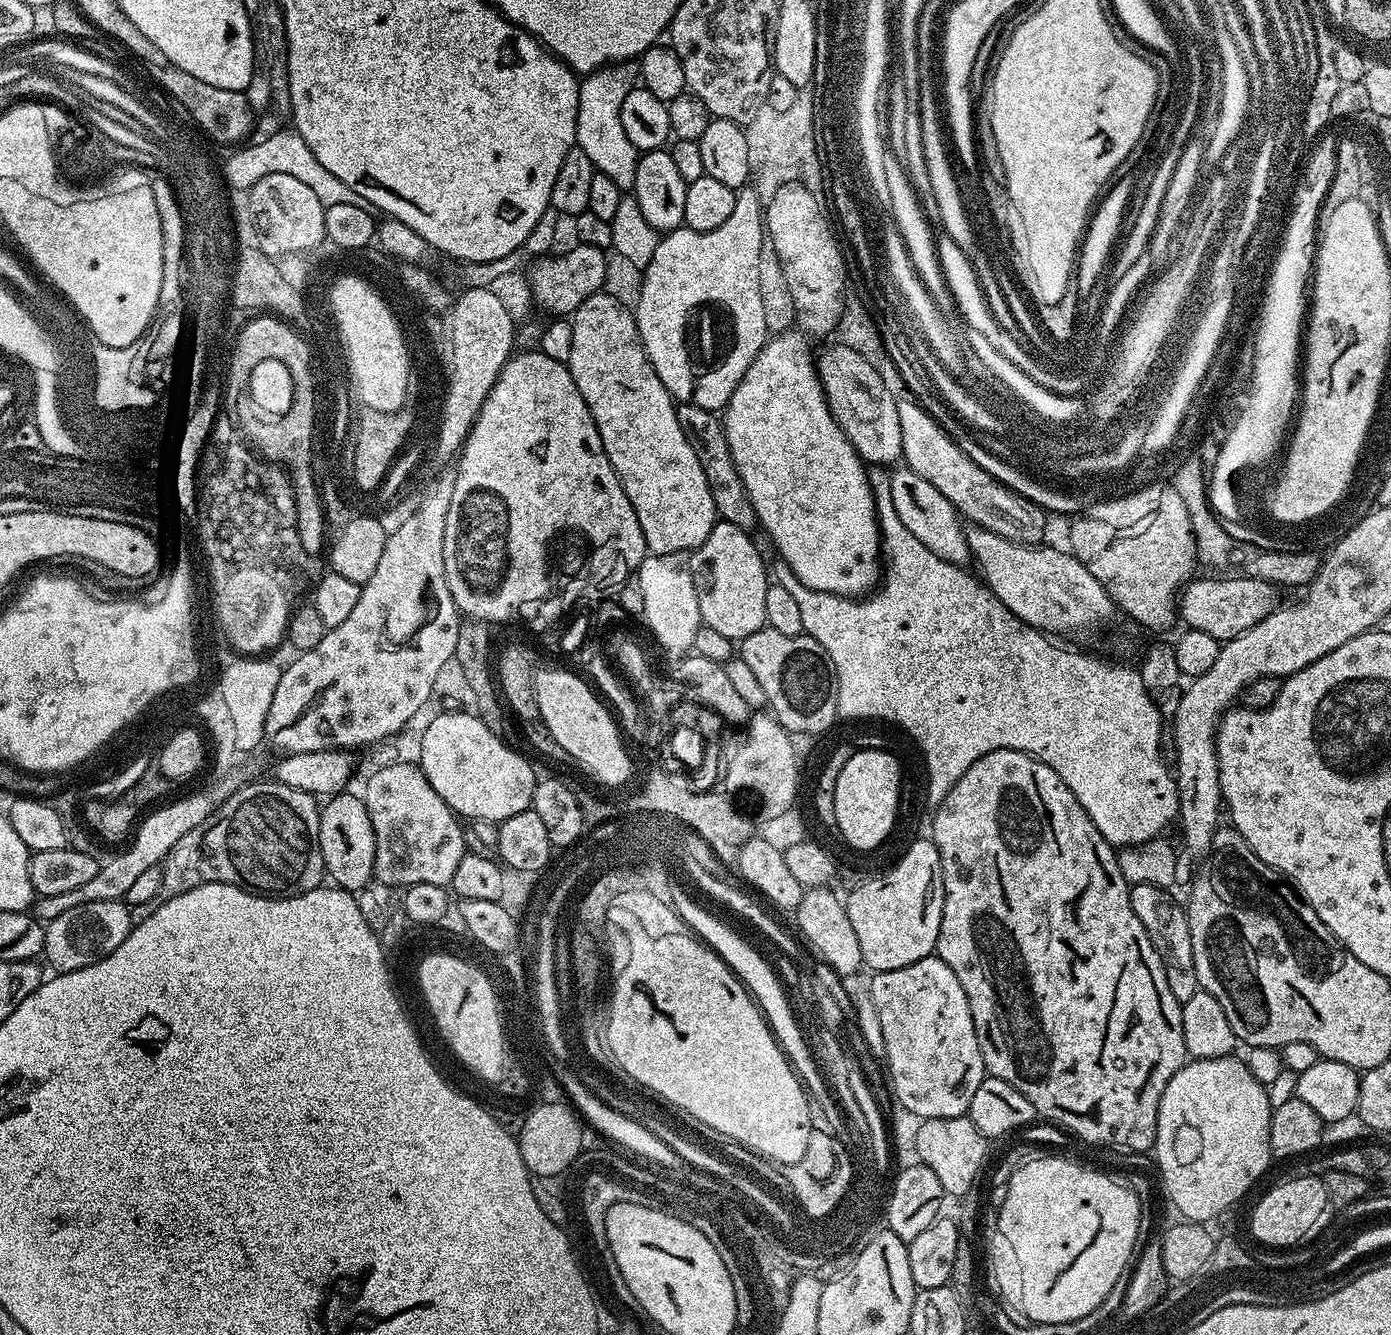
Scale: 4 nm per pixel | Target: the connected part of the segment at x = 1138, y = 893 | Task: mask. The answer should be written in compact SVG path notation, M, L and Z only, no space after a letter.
M1134 884L1129 887L1130 906L1134 906L1134 914L1138 914L1138 922L1146 930L1154 950L1158 950L1158 958L1166 970L1166 982L1174 998L1183 1006L1190 1002L1190 997L1201 991L1198 974L1194 970L1194 946L1190 946L1190 922L1185 905L1171 896L1167 888L1156 885Z

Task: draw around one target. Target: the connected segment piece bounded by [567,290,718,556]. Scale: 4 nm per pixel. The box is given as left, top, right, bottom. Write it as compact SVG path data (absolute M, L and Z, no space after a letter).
M601 290L593 296L585 298L578 305L576 311L571 313L570 319L574 330L574 342L570 345L568 369L578 386L578 394L582 394L582 398L594 418L594 426L598 426L598 434L602 438L602 446L606 450L606 458L610 458L610 466L614 466L614 470L626 490L626 498L630 498L630 502L634 506L634 514L638 514L638 526L642 526L642 534L646 538L648 552L654 555L670 556L683 554L682 552L685 552L685 554L691 553L699 548L702 542L706 542L710 530L716 525L718 517L714 506L714 498L710 498L710 486L706 482L706 474L702 474L702 466L698 462L698 454L694 454L694 450L690 450L690 442L686 442L686 434L682 434L682 426L678 426L676 404L666 390L666 386L662 386L654 366L648 361L648 356L640 344L640 335L638 334L634 312L626 305L623 305L622 302L618 302L618 299L612 297L610 293Z

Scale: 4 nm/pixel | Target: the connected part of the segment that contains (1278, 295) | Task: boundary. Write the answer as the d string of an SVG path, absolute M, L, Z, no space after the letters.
M1308 224L1308 230L1290 231L1287 241L1278 245L1278 251L1266 276L1268 289L1262 294L1262 300L1267 307L1264 308L1263 328L1260 330L1257 344L1255 384L1252 385L1252 394L1244 404L1243 415L1240 416L1235 431L1229 431L1221 439L1224 441L1214 456L1220 462L1220 468L1211 465L1210 477L1215 484L1207 485L1211 509L1224 522L1239 521L1236 500L1230 486L1233 473L1243 465L1262 460L1271 461L1275 457L1280 439L1281 444L1285 439L1298 408L1298 365L1302 360L1306 293L1314 272L1314 249L1318 243L1317 236L1312 234L1311 230L1312 224Z

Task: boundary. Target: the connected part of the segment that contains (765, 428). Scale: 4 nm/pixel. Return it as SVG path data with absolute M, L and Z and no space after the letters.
M784 332L781 336L773 335L764 348L756 355L754 362L746 370L742 382L734 390L730 402L722 410L726 442L730 446L730 454L734 458L734 466L742 478L742 486L746 486L746 494L756 511L756 523L766 535L772 539L776 552L781 561L794 570L798 582L810 586L810 590L818 590L835 596L863 597L871 593L882 579L882 541L880 538L880 522L878 505L872 495L872 485L868 478L866 465L859 454L850 446L846 434L838 426L836 419L830 414L828 403L824 400L824 391L820 385L820 376L816 372L814 352L808 349L808 340L800 332Z

